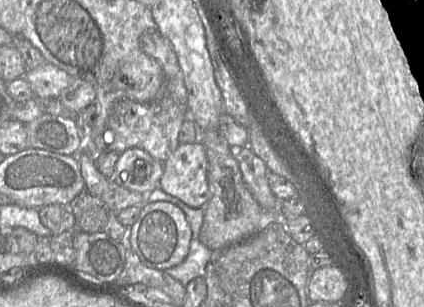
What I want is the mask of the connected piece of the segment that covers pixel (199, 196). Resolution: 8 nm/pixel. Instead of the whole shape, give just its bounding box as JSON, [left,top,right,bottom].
[159,142,213,206]

